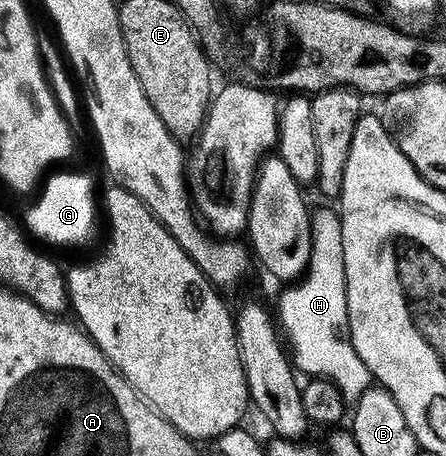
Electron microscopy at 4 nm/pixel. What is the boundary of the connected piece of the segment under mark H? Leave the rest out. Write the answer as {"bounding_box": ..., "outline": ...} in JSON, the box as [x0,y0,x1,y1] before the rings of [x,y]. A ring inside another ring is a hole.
{"bounding_box":[278,209,373,401],"outline":[[[324,209],[313,216],[311,259],[303,277],[282,292],[278,301],[278,323],[290,348],[290,359],[297,372],[333,383],[345,400],[354,401],[373,382],[348,332],[346,309],[345,253],[339,212]],[[280,313],[280,315],[279,315]],[[304,335],[304,343],[300,340]],[[292,346],[292,347],[291,347]]]}

